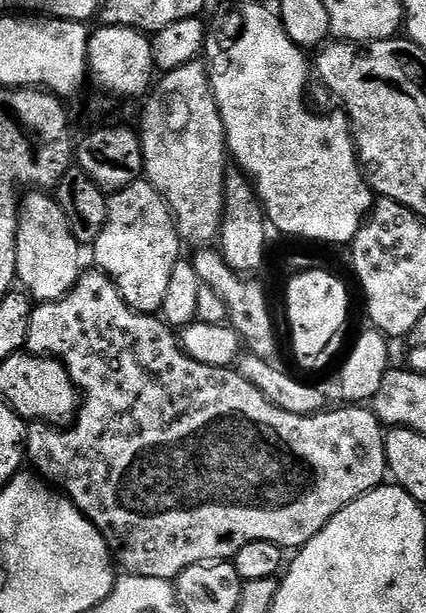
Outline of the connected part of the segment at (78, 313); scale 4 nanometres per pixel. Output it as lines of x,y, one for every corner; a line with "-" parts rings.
90,271
80,275
73,290
65,298
45,300
32,307
26,351
33,356
54,356
61,361
81,393
81,403
74,424
62,430
56,425
38,422
28,427
26,459
38,475
48,484
62,490
77,506
77,510
81,510
81,514
85,514
85,518
89,518
97,530
101,530
105,542
111,547
112,557
124,573
174,581
176,576
197,562
230,561
237,550
241,550
241,546
249,546
249,542
273,542
284,550
298,550
309,543
345,506
384,483
388,475
387,455
383,445
385,428
370,407
342,406
336,412
324,410
313,416
289,414
273,406
273,402
269,402
269,398
265,398
265,394
261,394
261,390
257,390
257,386
253,386
253,382
245,379
234,367
214,368
189,358
189,354
181,347
180,337
170,324
158,315
134,312
105,273

